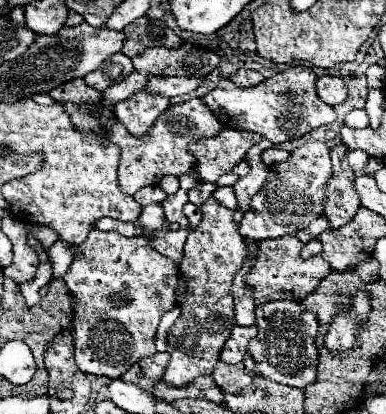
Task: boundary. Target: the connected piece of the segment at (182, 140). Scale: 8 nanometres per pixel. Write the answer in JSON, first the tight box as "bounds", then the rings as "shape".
{"bounds":[109,98,223,194],"shape":[[[189,98],[187,102],[171,104],[157,118],[157,122],[139,138],[135,138],[121,122],[115,122],[109,132],[109,140],[113,140],[113,144],[121,148],[121,164],[119,164],[121,190],[125,190],[125,194],[135,194],[145,186],[157,186],[165,174],[183,176],[193,168],[193,154],[189,154],[187,150],[189,142],[209,138],[217,134],[217,130],[221,128],[223,128],[221,122],[217,122],[213,112],[199,98]]]}

